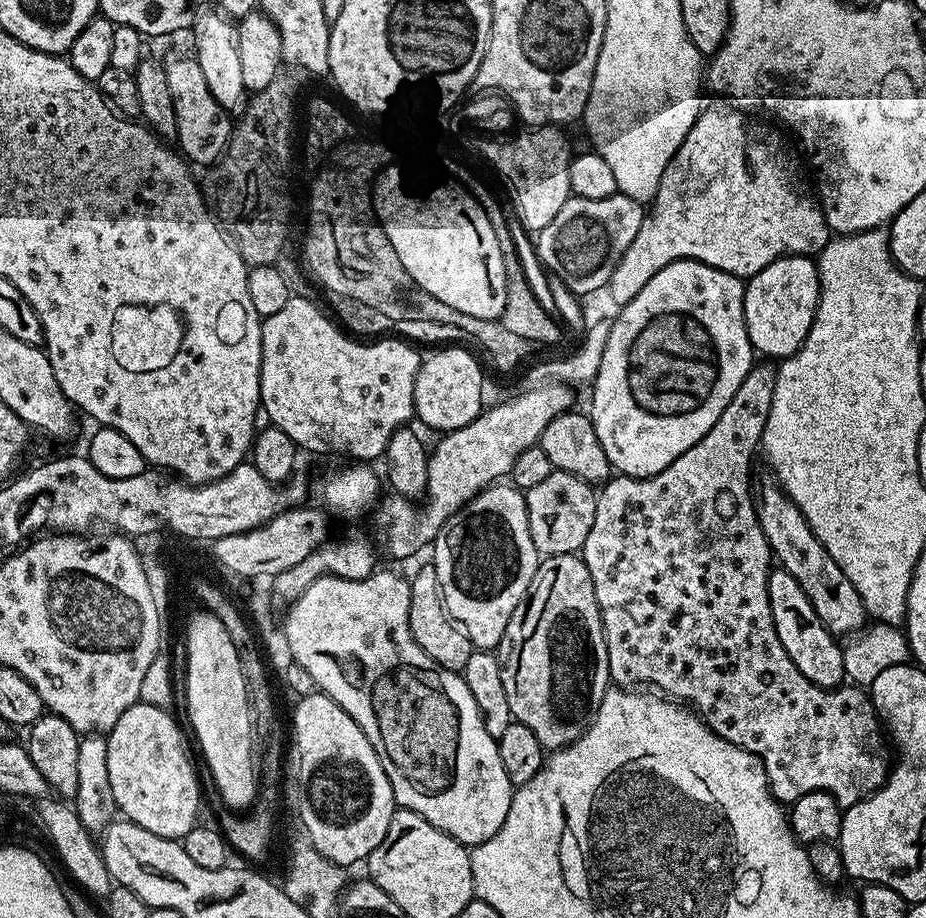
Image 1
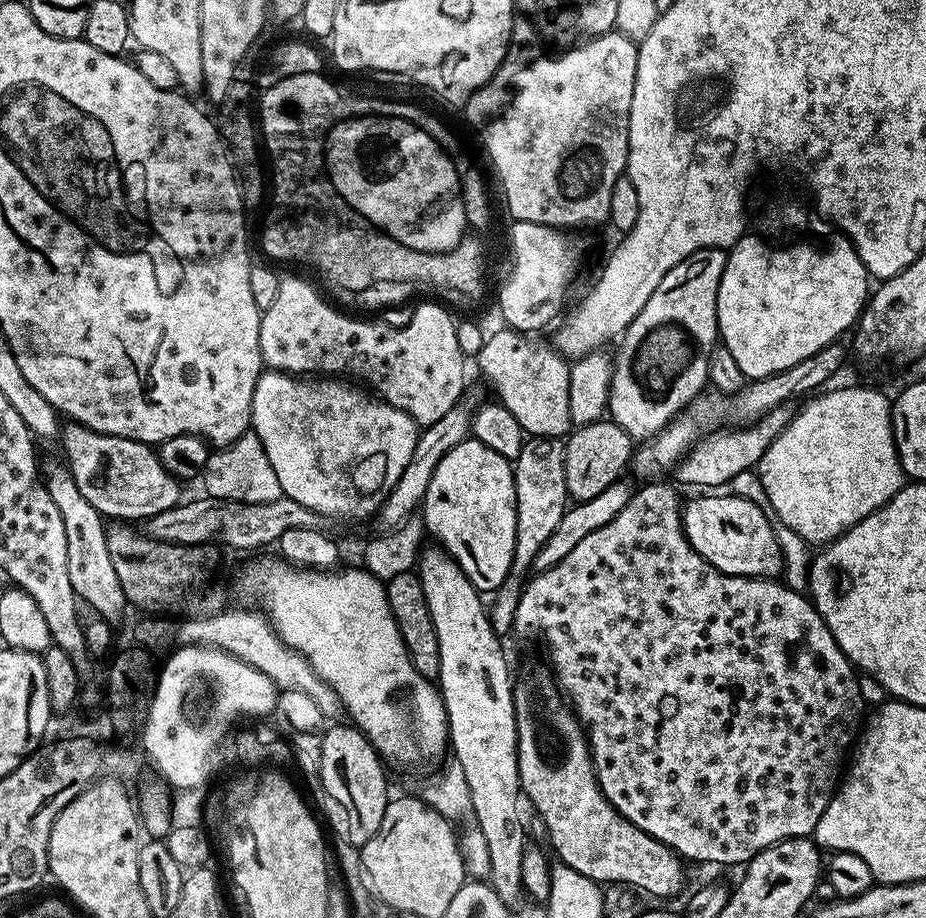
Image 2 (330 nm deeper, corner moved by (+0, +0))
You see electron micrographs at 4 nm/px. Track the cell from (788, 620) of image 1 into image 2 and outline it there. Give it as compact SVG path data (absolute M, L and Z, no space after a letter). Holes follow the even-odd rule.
M696 494L692 501L682 508L684 533L690 546L706 562L710 562L719 572L731 576L754 576L776 578L784 571L782 550L772 529L769 513L754 506L741 496L725 494Z

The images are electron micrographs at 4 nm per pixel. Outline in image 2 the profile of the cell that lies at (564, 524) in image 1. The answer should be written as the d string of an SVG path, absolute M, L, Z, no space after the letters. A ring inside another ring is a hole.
M610 418L582 425L567 437L565 448L566 490L573 501L583 501L601 494L602 490L625 475L634 455L634 441L622 426Z

